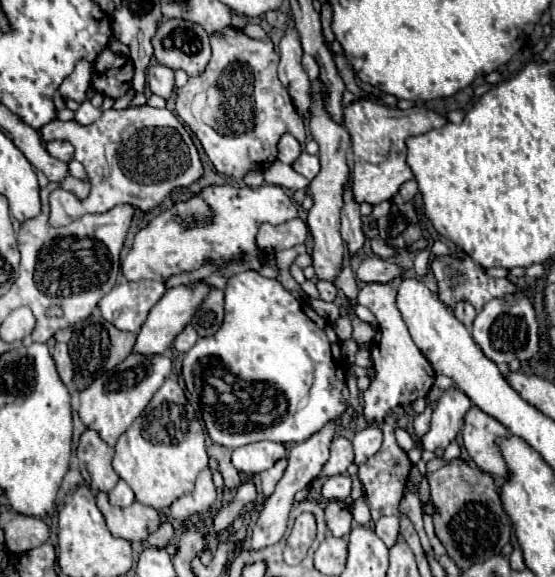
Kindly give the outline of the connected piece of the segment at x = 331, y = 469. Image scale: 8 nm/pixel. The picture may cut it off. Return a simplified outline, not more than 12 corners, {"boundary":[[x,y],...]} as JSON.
{"boundary":[[337,436],[319,478],[345,474],[353,464],[353,446]]}

